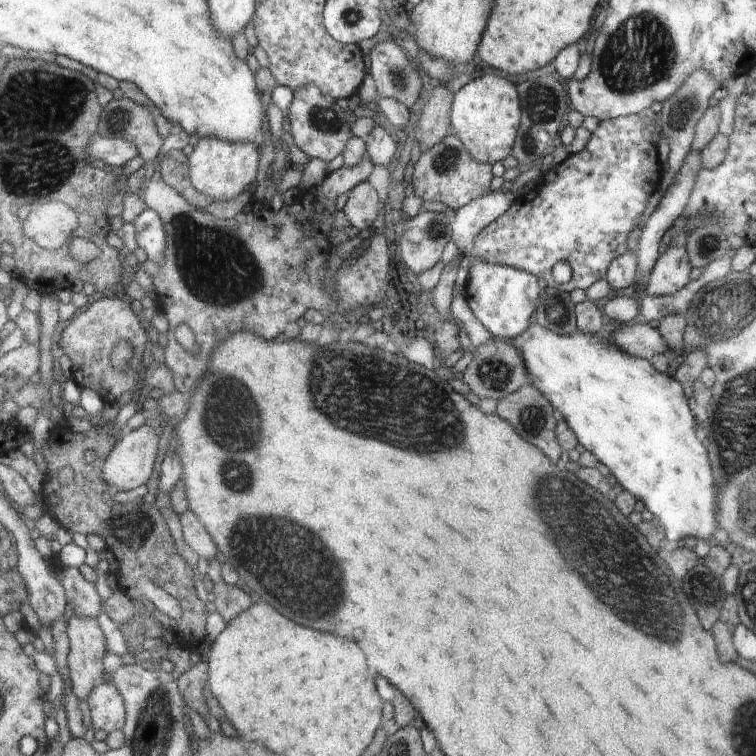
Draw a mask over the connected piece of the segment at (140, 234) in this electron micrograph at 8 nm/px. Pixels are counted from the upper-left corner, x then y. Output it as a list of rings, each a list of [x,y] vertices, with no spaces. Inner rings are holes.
[[[146,209],[146,212],[138,217],[135,235],[138,237],[138,244],[156,264],[162,264],[166,260],[168,232],[157,210]]]

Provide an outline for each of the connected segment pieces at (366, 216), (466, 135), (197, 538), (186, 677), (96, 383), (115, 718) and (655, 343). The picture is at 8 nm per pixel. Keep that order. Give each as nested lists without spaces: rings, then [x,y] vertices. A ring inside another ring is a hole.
[[[368,180],[348,191],[348,200],[343,208],[346,218],[356,230],[370,229],[378,216],[378,200],[382,191],[370,185]]]
[[[494,74],[482,75],[455,92],[451,108],[451,124],[455,134],[480,164],[495,165],[511,155],[521,116],[516,86]]]
[[[191,507],[181,515],[181,520],[183,522],[186,540],[196,550],[198,557],[212,560],[214,556],[220,555],[217,544],[214,544],[214,540],[206,532],[204,524],[196,518],[196,512]]]
[[[201,660],[194,665],[192,670],[184,672],[178,679],[188,709],[195,710],[205,720],[210,713],[203,694],[206,680],[208,680],[208,663]]]
[[[101,296],[61,328],[62,348],[72,361],[71,375],[84,388],[93,388],[100,392],[108,404],[116,404],[124,394],[138,390],[138,370],[142,366],[150,337],[148,325],[134,311],[132,304],[122,298]],[[120,341],[132,341],[134,348],[130,368],[126,370],[118,370],[112,364],[112,354]]]
[[[114,682],[99,683],[88,702],[95,731],[104,730],[111,734],[123,730],[126,724],[126,704]]]
[[[628,324],[618,328],[609,338],[616,342],[616,346],[622,352],[628,352],[630,356],[648,360],[655,353],[672,353],[666,338],[660,334],[658,329],[648,324]]]

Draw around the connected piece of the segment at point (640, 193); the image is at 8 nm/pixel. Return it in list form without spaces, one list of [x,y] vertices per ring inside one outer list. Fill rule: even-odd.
[[[625,116],[614,120],[602,120],[599,122],[598,128],[591,134],[588,144],[579,153],[572,153],[568,155],[565,160],[560,163],[556,163],[555,167],[549,171],[546,171],[538,181],[538,184],[522,196],[517,196],[515,202],[511,204],[506,212],[499,219],[488,224],[483,230],[480,230],[479,236],[475,239],[474,248],[472,248],[472,256],[476,260],[482,260],[486,264],[496,264],[496,266],[509,266],[512,268],[519,268],[525,270],[534,276],[539,276],[544,279],[547,286],[555,288],[558,286],[558,282],[554,282],[552,278],[552,266],[556,262],[568,262],[568,266],[572,268],[572,280],[558,286],[562,291],[570,293],[574,288],[580,288],[587,290],[588,286],[592,286],[594,282],[604,278],[606,276],[606,268],[611,266],[611,262],[614,259],[618,259],[619,256],[626,254],[626,238],[628,238],[628,232],[632,228],[638,226],[638,222],[644,214],[644,209],[648,206],[648,196],[652,196],[656,188],[658,188],[658,180],[660,180],[660,174],[658,174],[658,152],[656,148],[646,142],[642,138],[642,118],[638,116]]]

